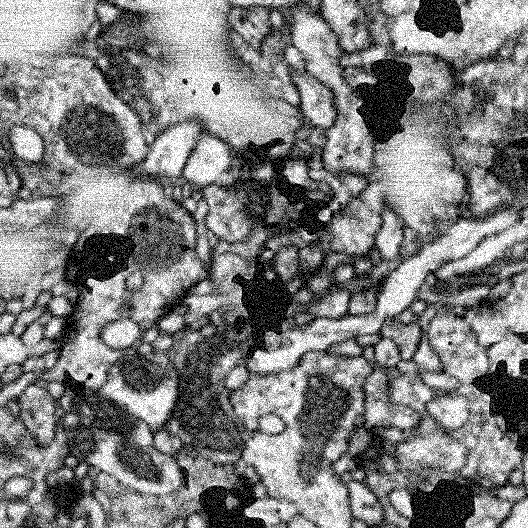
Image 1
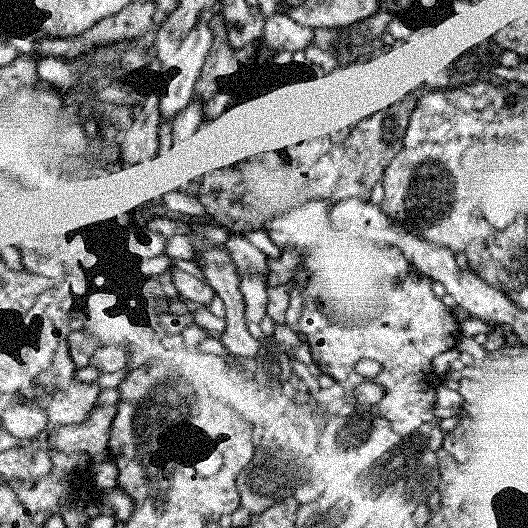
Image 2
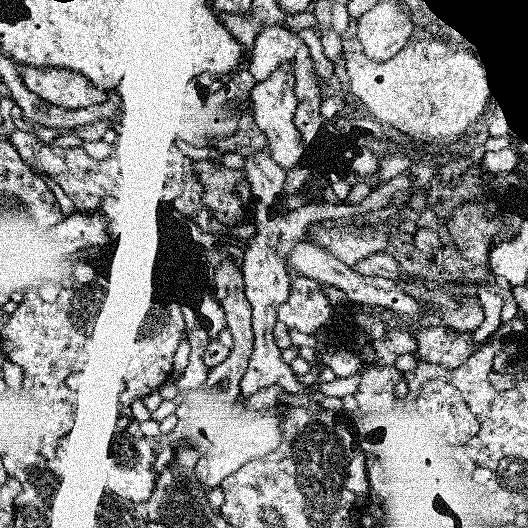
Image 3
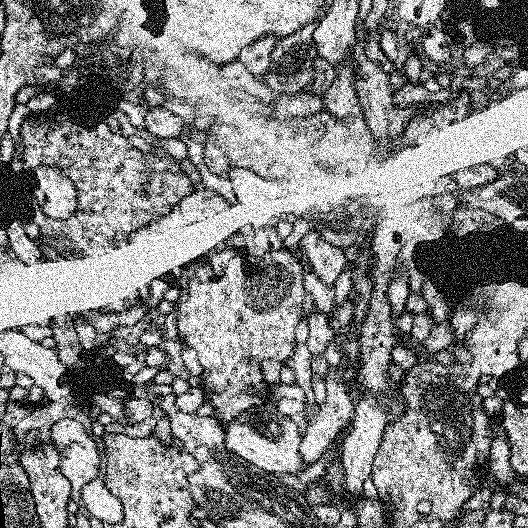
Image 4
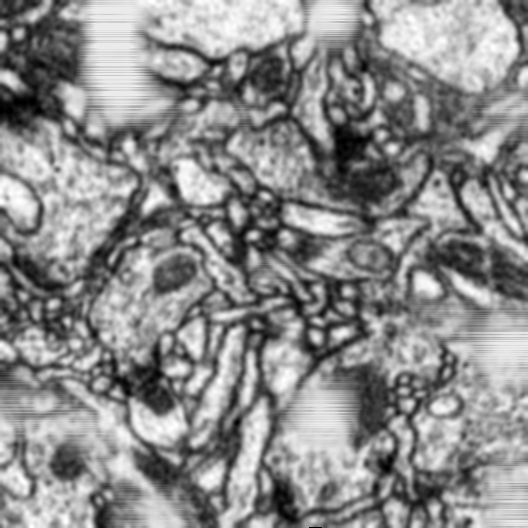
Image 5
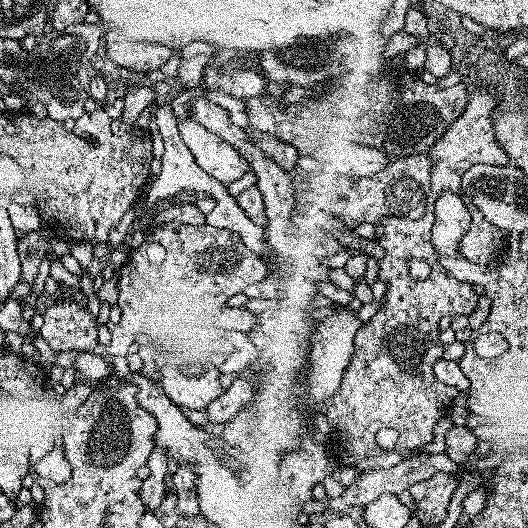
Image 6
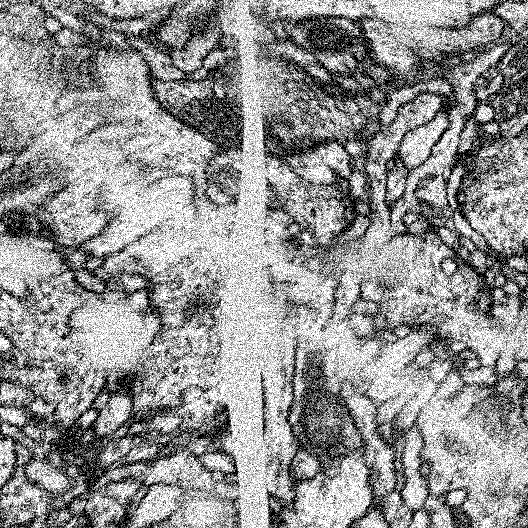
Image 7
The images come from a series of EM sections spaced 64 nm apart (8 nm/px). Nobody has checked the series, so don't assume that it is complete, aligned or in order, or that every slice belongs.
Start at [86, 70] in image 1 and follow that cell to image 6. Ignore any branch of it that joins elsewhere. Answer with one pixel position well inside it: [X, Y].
[109, 179]

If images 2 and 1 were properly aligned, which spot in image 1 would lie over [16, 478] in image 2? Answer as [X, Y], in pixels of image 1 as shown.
[449, 461]

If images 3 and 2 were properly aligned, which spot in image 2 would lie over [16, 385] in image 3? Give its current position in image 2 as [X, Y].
[439, 370]

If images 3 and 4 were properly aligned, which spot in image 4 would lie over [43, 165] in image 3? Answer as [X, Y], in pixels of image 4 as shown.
[181, 141]

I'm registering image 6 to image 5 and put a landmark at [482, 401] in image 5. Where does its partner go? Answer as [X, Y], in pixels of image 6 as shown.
[527, 337]

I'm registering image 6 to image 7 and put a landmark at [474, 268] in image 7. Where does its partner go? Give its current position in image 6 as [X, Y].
[132, 255]

